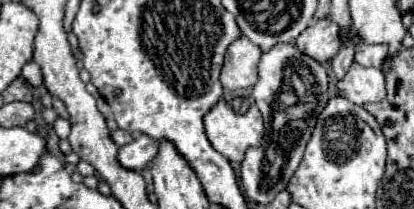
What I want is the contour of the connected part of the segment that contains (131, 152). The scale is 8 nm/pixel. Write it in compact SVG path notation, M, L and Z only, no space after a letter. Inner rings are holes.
M140 134L130 144L120 148L118 162L124 168L140 172L142 168L148 166L148 162L152 162L152 158L156 158L156 150L158 150L158 142L146 134Z

